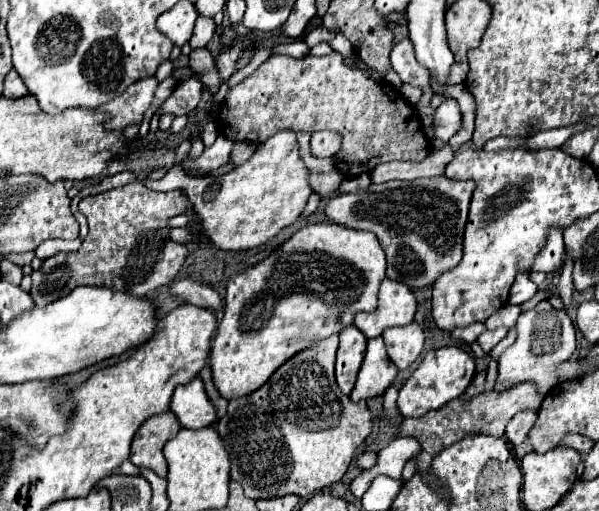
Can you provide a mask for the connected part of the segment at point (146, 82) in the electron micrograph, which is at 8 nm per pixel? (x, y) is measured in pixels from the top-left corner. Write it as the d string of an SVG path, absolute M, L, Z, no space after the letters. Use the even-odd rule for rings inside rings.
M155 77L141 79L133 83L123 95L99 107L99 111L107 111L111 119L105 123L107 129L125 129L131 123L141 123L145 111L153 101L153 89L157 89Z

